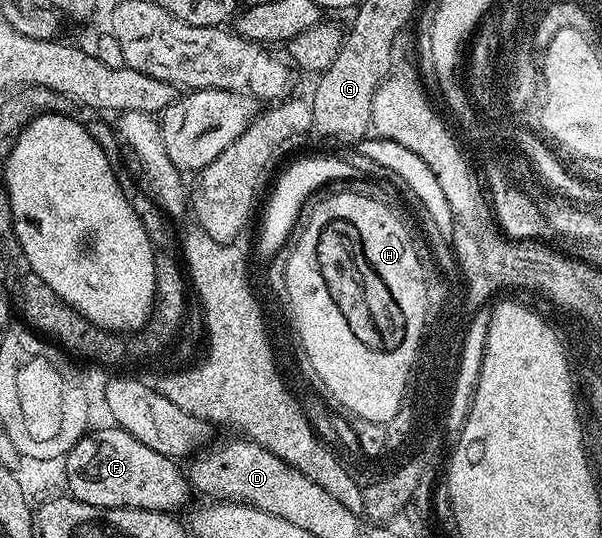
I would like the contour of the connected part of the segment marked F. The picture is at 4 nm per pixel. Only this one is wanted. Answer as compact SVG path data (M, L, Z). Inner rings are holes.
M109 428L87 432L66 454L69 496L101 509L147 509L171 515L177 514L177 509L185 510L192 494L185 472L177 469L171 458L140 443L127 429Z

